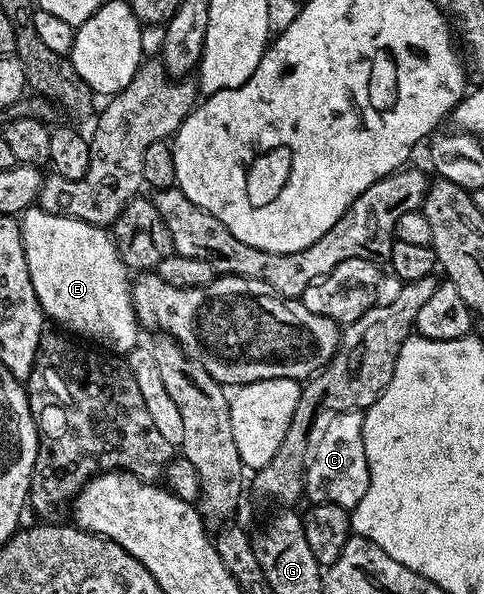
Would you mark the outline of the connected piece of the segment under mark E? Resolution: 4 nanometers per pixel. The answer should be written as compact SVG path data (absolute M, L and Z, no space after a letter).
M31 208L21 215L20 225L22 227L22 243L24 244L24 256L28 260L28 276L32 276L32 288L36 292L38 302L42 306L42 313L47 319L55 318L62 327L71 335L79 336L83 334L95 347L101 348L103 351L119 356L125 356L131 349L139 345L138 330L140 331L140 323L138 313L134 311L134 295L132 293L132 278L128 273L128 268L120 260L118 249L114 247L114 239L103 227L93 226L87 222L81 222L79 218L66 218L63 214L49 214L41 208Z

